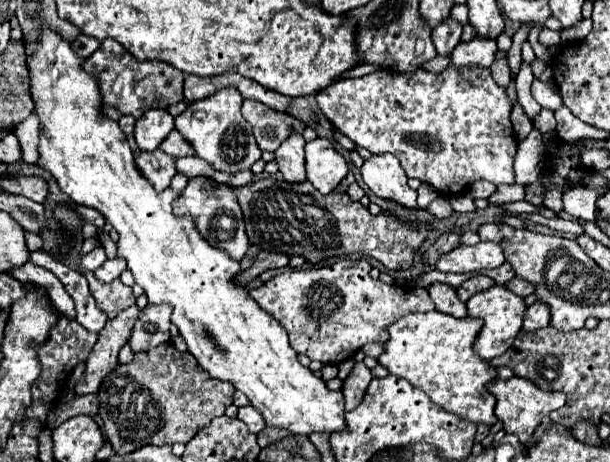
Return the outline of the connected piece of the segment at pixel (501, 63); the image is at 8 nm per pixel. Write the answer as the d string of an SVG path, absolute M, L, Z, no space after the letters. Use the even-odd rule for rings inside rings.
M497 59L493 65L491 65L491 75L495 79L495 83L507 87L511 83L511 75L509 75L509 65L507 65L507 59Z

